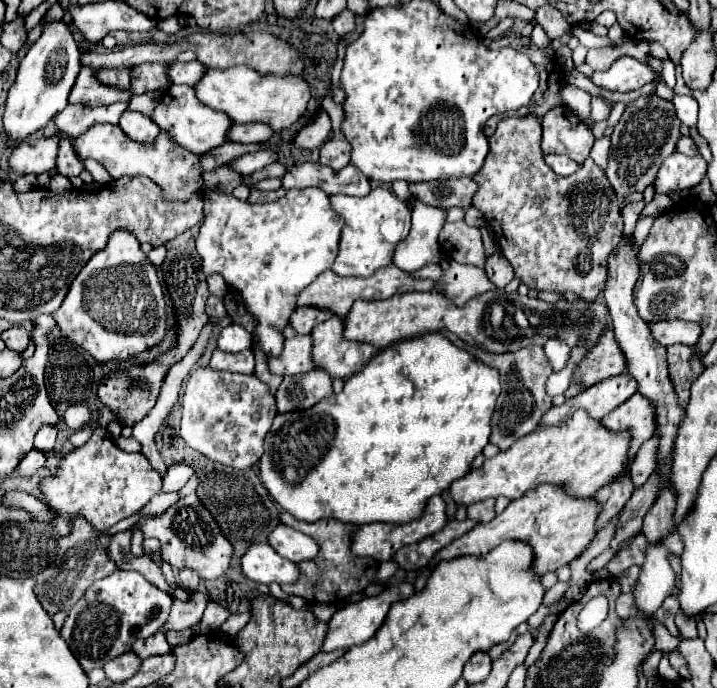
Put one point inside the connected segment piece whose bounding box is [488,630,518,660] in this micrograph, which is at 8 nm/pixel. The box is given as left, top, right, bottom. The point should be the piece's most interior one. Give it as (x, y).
(495, 652)

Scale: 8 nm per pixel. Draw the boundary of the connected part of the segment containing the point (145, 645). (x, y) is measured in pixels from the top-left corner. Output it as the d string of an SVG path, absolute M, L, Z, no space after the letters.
M160 630L160 632L152 634L152 636L146 638L146 640L138 640L138 642L132 646L132 650L134 650L142 660L146 660L148 656L162 656L164 652L170 652L172 648L170 648L170 644L166 642L164 632Z

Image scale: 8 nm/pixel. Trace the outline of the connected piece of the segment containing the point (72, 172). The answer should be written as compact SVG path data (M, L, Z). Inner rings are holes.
M68 136L60 140L60 150L58 150L58 164L56 170L62 176L78 176L84 170L82 160L72 152L72 142Z

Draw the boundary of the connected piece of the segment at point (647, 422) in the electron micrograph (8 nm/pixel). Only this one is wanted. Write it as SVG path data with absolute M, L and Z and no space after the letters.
M636 392L626 402L622 402L616 410L602 418L602 424L610 430L628 430L632 434L630 456L634 456L642 442L646 442L656 430L656 416L652 412L652 404Z

